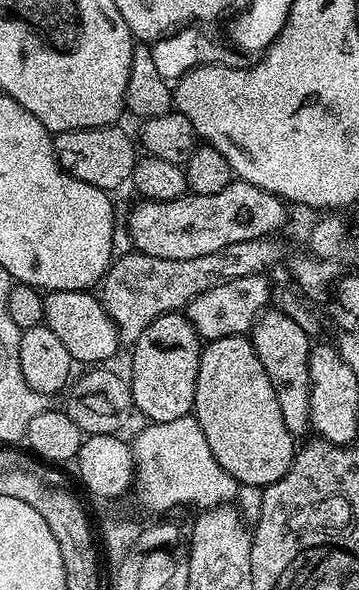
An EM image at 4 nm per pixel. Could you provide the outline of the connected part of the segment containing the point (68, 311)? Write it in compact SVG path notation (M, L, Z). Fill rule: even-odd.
M50 290L44 294L44 322L52 329L54 336L62 340L66 352L70 352L73 363L88 362L84 364L104 364L107 358L116 354L116 349L122 346L117 325L112 322L112 317L104 310L101 299L88 290Z

